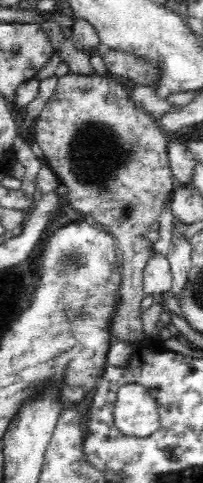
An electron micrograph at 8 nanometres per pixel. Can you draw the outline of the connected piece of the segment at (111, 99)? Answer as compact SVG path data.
M70 72L61 76L57 80L57 87L54 89L54 94L52 94L52 97L44 104L44 108L40 110L40 114L34 118L34 121L31 138L41 148L45 156L44 163L52 169L59 180L59 184L64 185L64 188L66 188L66 195L71 207L81 212L82 215L89 214L92 216L98 224L102 225L104 230L108 231L115 238L118 250L120 250L121 263L123 264L121 268L122 280L121 287L119 288L120 301L118 301L116 312L114 312L114 316L112 317L112 328L110 328L110 331L112 331L112 344L115 345L118 341L128 340L130 340L132 344L144 341L145 335L142 331L141 324L141 315L143 312L141 312L140 309L141 301L145 298L142 282L143 272L148 260L156 254L153 247L154 243L148 240L146 234L152 230L151 225L155 221L158 222L160 212L162 212L162 206L166 206L166 204L170 202L172 193L176 188L175 180L173 179L171 168L169 167L168 145L171 142L170 135L159 127L159 123L155 118L152 118L150 114L143 110L143 108L138 107L138 105L130 99L130 92L126 88L120 83L111 80L108 76L99 75L96 72L88 76Z

